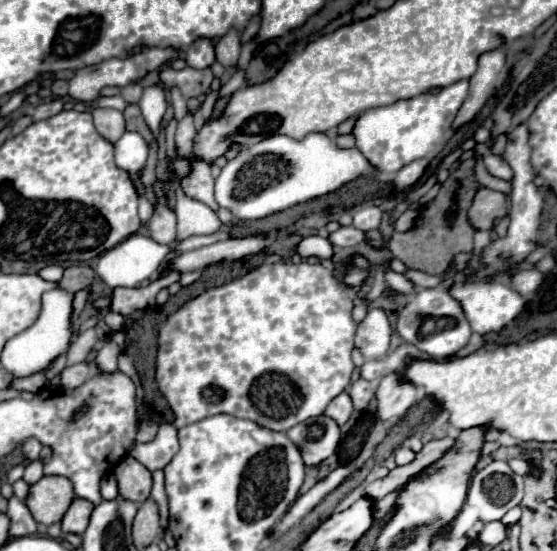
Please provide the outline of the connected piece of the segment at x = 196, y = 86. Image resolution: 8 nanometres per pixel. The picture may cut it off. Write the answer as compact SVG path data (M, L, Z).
M168 67L160 71L160 87L178 87L180 93L190 99L190 97L198 97L202 93L208 91L210 83L212 83L212 71L210 69L192 69L192 67L184 67L180 71Z

